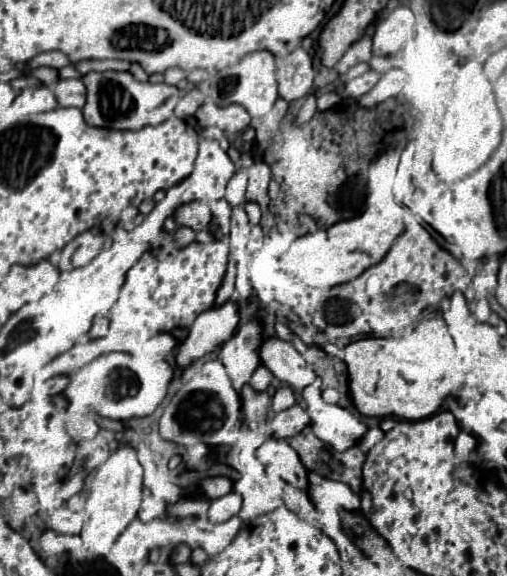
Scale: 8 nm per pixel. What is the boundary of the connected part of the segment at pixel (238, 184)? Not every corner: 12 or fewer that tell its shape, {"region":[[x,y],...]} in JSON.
{"region":[[239,169],[229,185],[225,199],[235,207],[245,203],[247,171]]}

